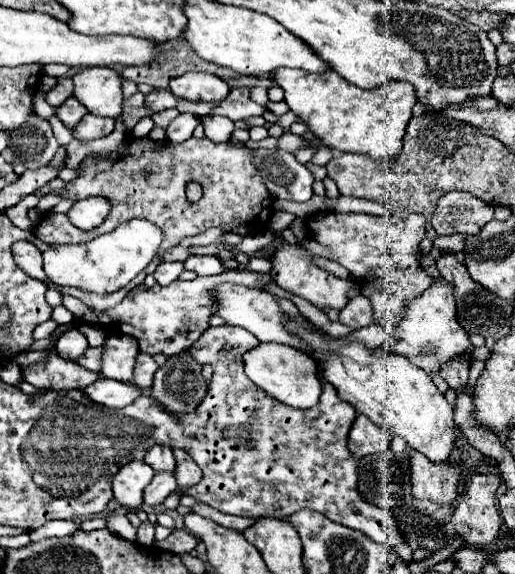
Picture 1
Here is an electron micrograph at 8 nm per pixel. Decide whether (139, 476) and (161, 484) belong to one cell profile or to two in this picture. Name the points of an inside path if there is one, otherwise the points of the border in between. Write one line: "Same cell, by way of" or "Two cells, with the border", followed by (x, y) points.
Two cells, with the border (145, 506), (143, 492), (144, 489), (149, 485), (149, 482), (152, 481), (152, 479), (154, 478), (155, 471)

